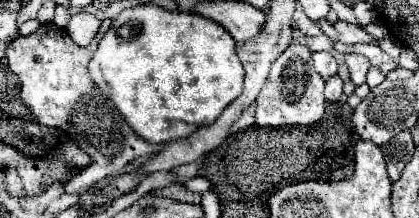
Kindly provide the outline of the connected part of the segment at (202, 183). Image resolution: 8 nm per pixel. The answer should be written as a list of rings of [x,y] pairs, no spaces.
[[[195,176],[195,178],[191,178],[191,180],[187,180],[187,184],[185,184],[191,192],[207,192],[207,190],[211,190],[211,182],[207,180],[207,178],[203,178],[203,176]]]

